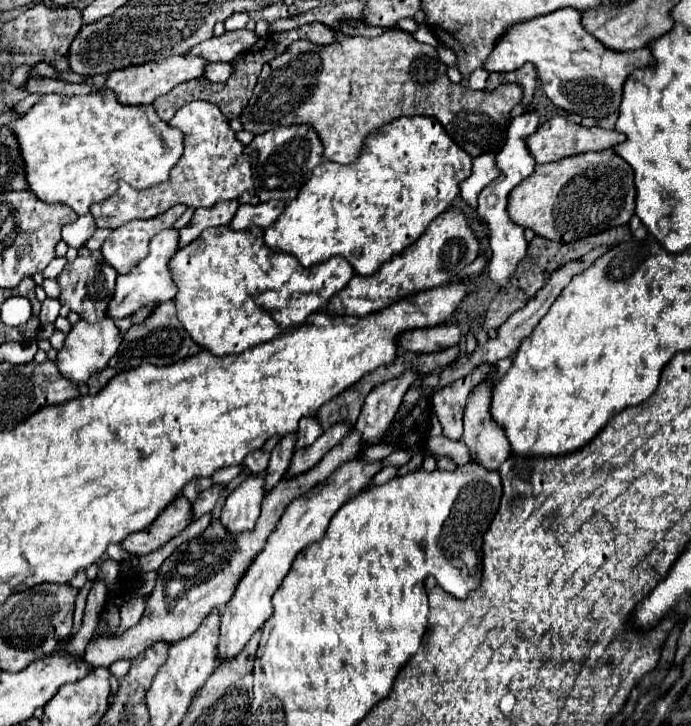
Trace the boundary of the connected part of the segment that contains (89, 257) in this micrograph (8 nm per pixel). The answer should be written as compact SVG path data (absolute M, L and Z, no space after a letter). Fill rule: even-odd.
M79 248L79 256L65 266L65 270L57 276L61 294L59 302L67 304L71 312L77 312L87 322L99 322L107 316L107 306L111 302L111 294L115 294L117 270L109 264L103 264L101 250Z

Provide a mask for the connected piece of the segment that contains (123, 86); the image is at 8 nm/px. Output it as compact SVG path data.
M187 54L185 56L171 56L171 58L115 70L107 76L105 88L113 90L119 98L119 102L123 102L123 104L153 104L155 98L171 92L171 88L179 86L181 82L201 78L205 74L205 66L207 66L207 60L201 56L187 56Z

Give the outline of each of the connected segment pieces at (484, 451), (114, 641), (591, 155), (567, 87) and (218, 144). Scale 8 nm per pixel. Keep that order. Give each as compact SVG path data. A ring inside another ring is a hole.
M485 380L475 388L475 394L467 400L465 406L465 432L461 440L467 444L473 462L481 464L487 470L499 470L503 460L511 456L509 442L505 432L493 422L489 414L491 404L491 380Z
M351 432L327 456L323 456L323 460L315 468L311 468L303 474L297 474L293 478L283 478L263 498L261 516L257 520L257 526L251 532L231 536L219 522L215 522L199 538L193 538L193 540L181 544L159 568L159 578L157 578L157 584L149 596L143 618L135 626L125 630L121 636L95 636L87 644L83 660L87 660L87 664L91 668L99 668L99 666L109 668L117 660L123 660L123 658L133 660L137 654L145 652L149 646L153 646L159 640L175 644L177 640L193 634L211 610L223 608L231 600L235 586L239 584L241 576L245 574L245 570L253 562L253 558L263 550L265 540L275 530L275 524L283 516L283 510L297 496L309 492L313 486L323 482L343 462L349 462L351 458L355 458L355 454L359 454L359 450L361 450L361 438L357 432Z
M613 148L567 156L551 164L537 164L535 172L529 178L525 178L519 186L515 186L515 190L511 192L507 212L511 214L511 220L519 226L531 228L535 230L535 234L557 242L573 242L591 234L599 234L611 226L627 224L635 214L633 168L619 154L615 154Z
M573 8L555 10L553 14L515 24L497 44L499 46L495 46L483 66L485 70L511 72L521 68L525 62L531 62L537 68L545 94L555 106L571 114L579 114L581 118L595 118L597 122L619 112L623 84L631 70L655 66L655 58L649 48L635 52L607 50L595 36L583 30L581 12Z
M203 100L185 104L169 120L169 124L185 134L185 152L179 164L171 170L171 178L147 190L135 190L133 186L119 186L119 190L107 202L93 204L91 214L99 228L115 230L129 220L159 216L175 204L209 208L221 200L239 198L243 192L255 192L251 156L245 156L245 146L237 140L235 132L229 126L229 120L223 118L219 106Z

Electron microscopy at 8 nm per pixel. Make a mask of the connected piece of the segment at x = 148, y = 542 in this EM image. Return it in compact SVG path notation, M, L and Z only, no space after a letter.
M185 496L175 498L171 506L167 506L167 510L163 510L163 514L159 514L159 518L147 530L139 530L139 534L131 534L131 538L123 540L123 548L135 556L161 548L193 522L191 506L191 500Z

